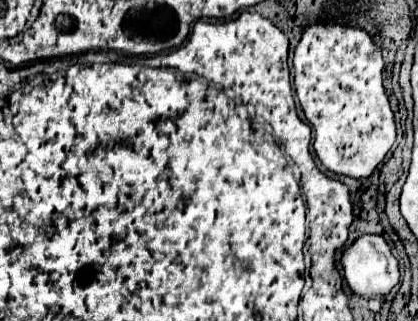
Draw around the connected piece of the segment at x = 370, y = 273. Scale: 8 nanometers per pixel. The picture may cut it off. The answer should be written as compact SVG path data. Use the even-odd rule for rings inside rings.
M379 234L359 236L349 248L343 250L341 264L343 264L343 274L345 274L349 288L355 294L365 296L365 298L373 298L373 296L381 298L381 296L389 294L391 288L399 282L399 262L397 262L397 258L393 258L391 248L385 242L385 238Z

